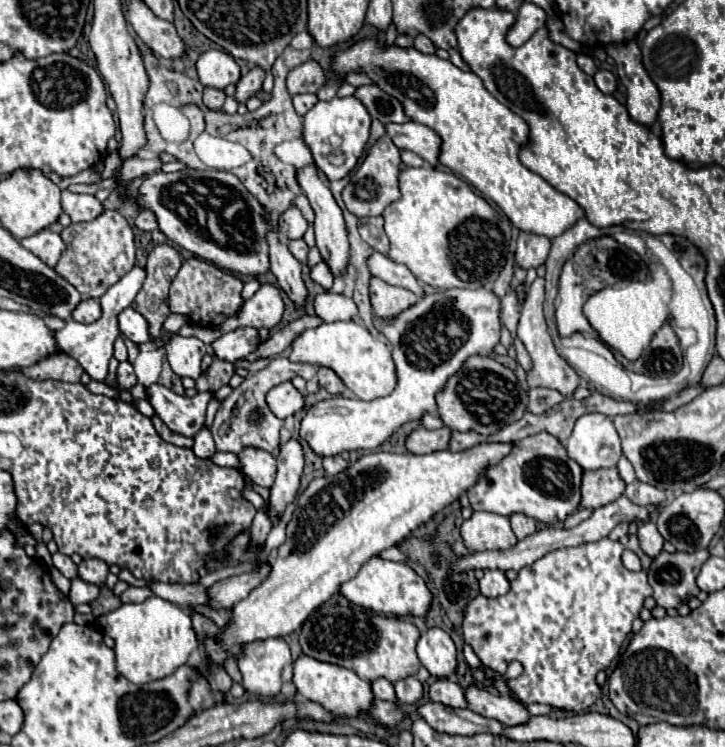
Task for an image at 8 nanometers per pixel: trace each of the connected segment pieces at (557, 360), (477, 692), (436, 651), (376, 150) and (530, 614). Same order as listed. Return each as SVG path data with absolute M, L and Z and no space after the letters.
M536 278L524 298L522 304L522 312L520 312L520 322L518 322L518 338L524 342L530 358L532 358L532 372L528 372L528 386L536 388L536 386L544 386L544 388L554 388L564 396L572 396L572 392L580 386L580 376L570 368L570 364L566 364L566 360L562 360L552 344L552 338L548 334L546 328L546 320L542 314L542 304L544 304L544 278Z
M470 684L464 690L468 708L484 718L494 718L500 720L506 726L516 726L516 724L524 724L530 714L526 712L526 708L518 702L514 702L510 696L502 696L502 694L492 694L492 690L488 688L480 688L478 684Z
M430 628L418 640L418 658L436 678L448 678L456 670L456 646L442 628Z
M382 136L370 148L368 156L360 164L360 168L354 172L354 176L350 178L350 184L344 188L342 198L344 198L346 208L358 218L380 216L388 204L392 204L394 200L400 198L398 174L400 174L400 150L396 148L396 144L388 136Z
M630 534L628 550L632 550L640 558L640 572L630 572L624 568L620 560L624 550L626 546L622 542L602 538L598 542L548 552L546 556L538 558L534 564L518 572L518 578L510 582L510 590L506 596L486 598L480 594L468 602L462 626L466 644L470 644L474 654L498 674L504 674L512 660L518 660L524 666L522 688L516 688L518 680L508 682L508 686L522 702L540 702L564 712L588 710L600 698L600 686L596 684L598 670L604 670L620 652L624 640L632 630L632 622L644 608L644 600L652 596L652 588L646 576L652 558L642 552L636 534Z

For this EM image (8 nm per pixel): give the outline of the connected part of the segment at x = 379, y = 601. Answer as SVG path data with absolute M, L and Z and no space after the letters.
M370 558L360 572L340 586L340 592L354 604L386 616L426 616L432 606L432 592L424 580L404 562Z

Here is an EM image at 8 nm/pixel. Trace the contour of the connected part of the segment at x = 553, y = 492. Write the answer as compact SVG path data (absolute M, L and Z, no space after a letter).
M538 432L538 436L514 442L510 454L486 468L484 476L468 490L468 498L472 510L494 512L500 516L526 514L536 522L556 524L564 522L580 508L582 474L582 466L566 456L566 448L556 436Z

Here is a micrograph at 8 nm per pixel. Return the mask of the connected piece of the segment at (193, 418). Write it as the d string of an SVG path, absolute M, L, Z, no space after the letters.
M150 384L146 388L148 402L162 422L178 434L194 438L204 426L204 414L214 392L198 392L196 396L180 396L162 384Z

